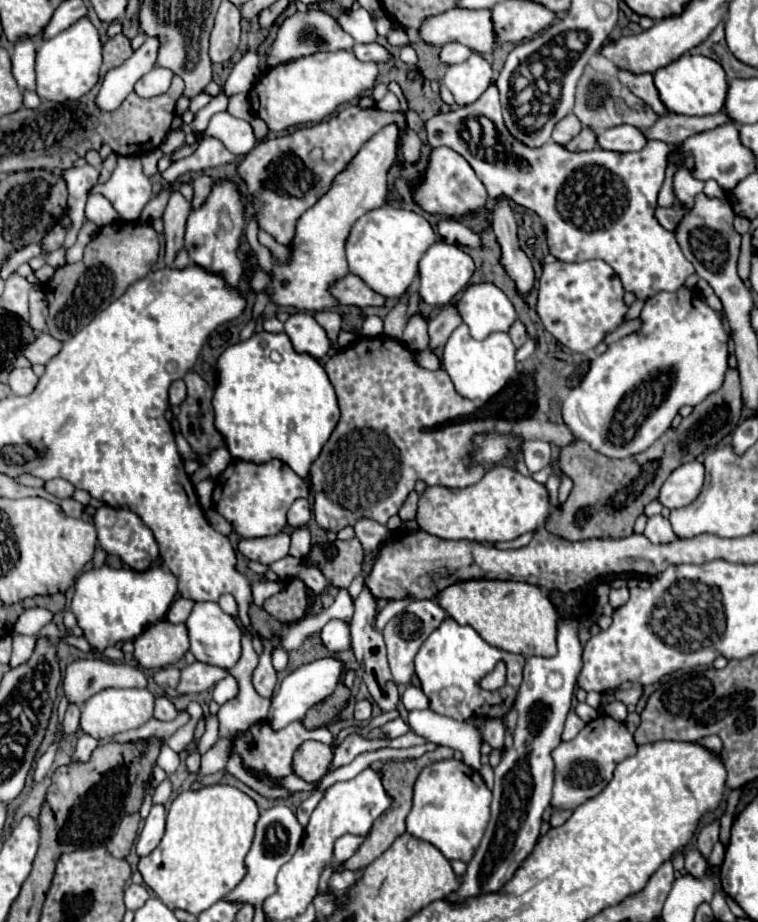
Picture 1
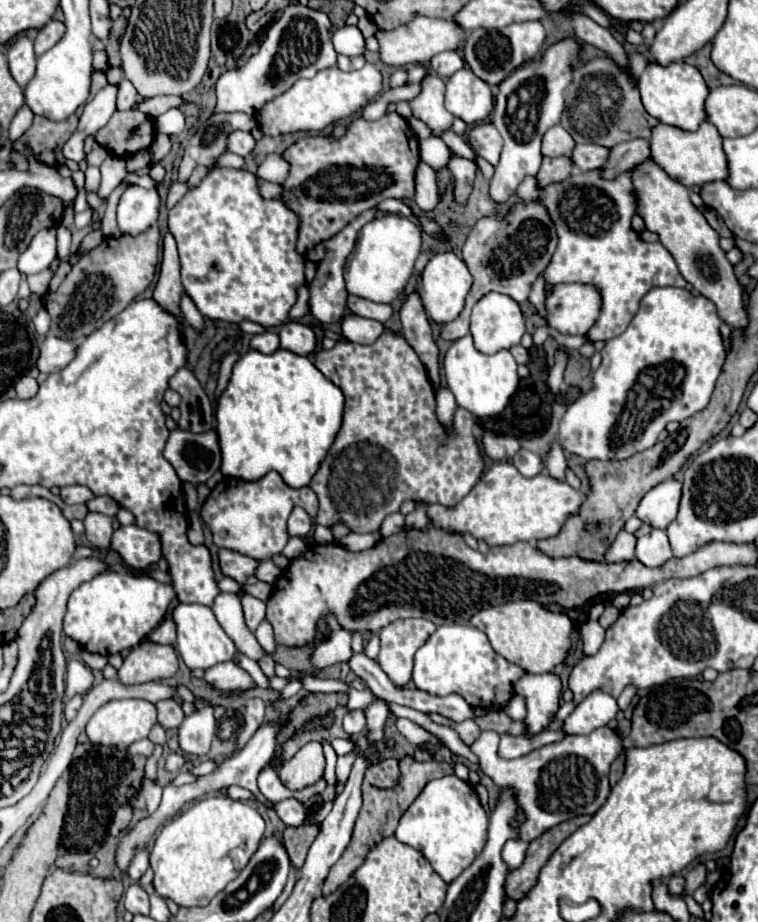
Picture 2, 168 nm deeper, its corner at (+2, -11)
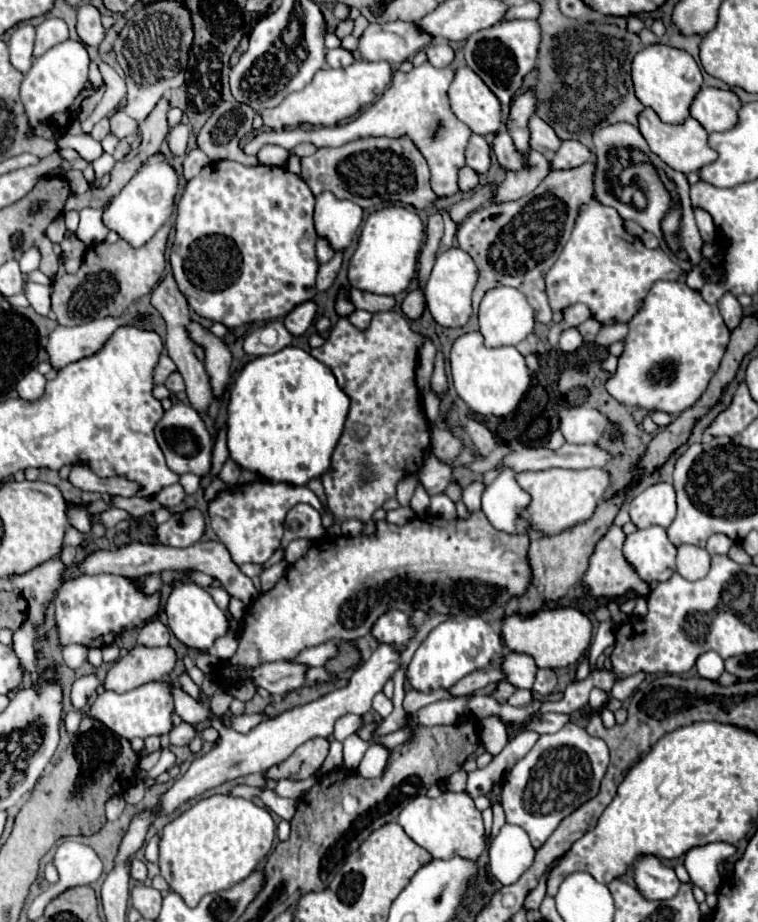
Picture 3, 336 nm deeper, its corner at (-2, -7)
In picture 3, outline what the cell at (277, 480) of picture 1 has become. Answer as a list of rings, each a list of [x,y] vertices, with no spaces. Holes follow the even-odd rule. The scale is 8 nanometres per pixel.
[[[257,479],[253,483],[227,487],[213,501],[209,501],[211,529],[217,533],[219,541],[229,549],[237,565],[267,563],[273,551],[281,545],[285,515],[297,503],[307,503],[313,509],[321,511],[319,497],[305,485],[295,487],[287,483],[271,483]]]

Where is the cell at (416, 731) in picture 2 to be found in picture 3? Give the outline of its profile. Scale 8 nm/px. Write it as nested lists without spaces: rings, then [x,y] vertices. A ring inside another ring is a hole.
[[[377,693],[375,699],[373,699],[373,709],[375,709],[381,717],[387,717],[387,715],[393,711],[393,703],[391,703],[391,699],[387,699],[383,693]]]

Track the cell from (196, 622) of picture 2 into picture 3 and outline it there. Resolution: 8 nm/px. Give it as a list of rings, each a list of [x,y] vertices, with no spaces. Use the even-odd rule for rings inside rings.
[[[185,581],[185,585],[181,587],[173,587],[173,593],[169,595],[167,599],[167,605],[165,605],[165,613],[169,617],[169,629],[173,631],[173,635],[189,649],[195,649],[195,651],[207,651],[213,647],[213,643],[227,635],[229,631],[229,621],[227,621],[227,615],[215,605],[213,597],[193,585],[191,581]]]

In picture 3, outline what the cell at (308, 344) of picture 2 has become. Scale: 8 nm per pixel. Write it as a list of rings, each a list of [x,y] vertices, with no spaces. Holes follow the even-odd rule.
[[[305,301],[301,305],[297,305],[287,317],[285,317],[285,327],[291,335],[295,337],[301,337],[313,323],[313,317],[315,317],[315,303],[313,301]]]

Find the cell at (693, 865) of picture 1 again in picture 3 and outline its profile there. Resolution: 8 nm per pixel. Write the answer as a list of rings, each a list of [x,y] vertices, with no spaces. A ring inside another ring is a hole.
[[[641,857],[635,863],[633,873],[639,891],[647,899],[671,899],[681,885],[673,867],[663,865],[663,861],[657,857]]]

